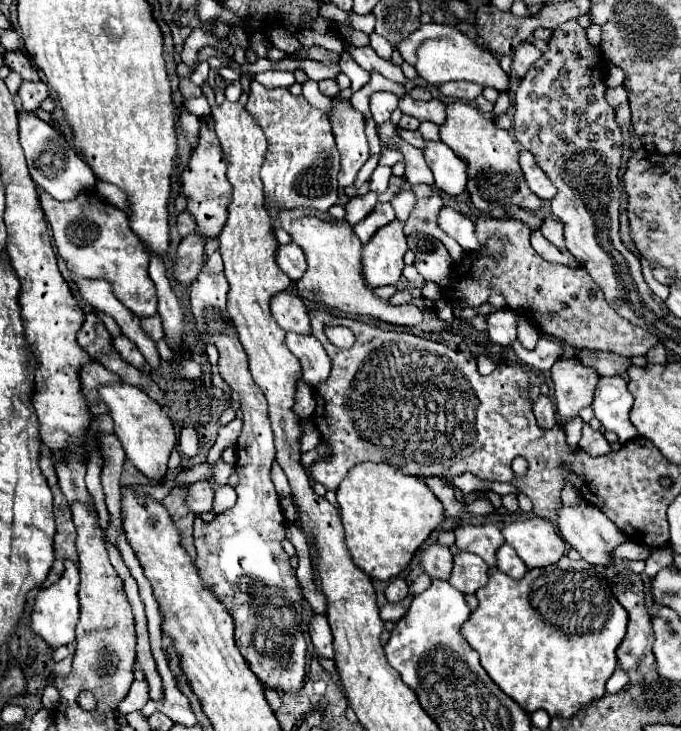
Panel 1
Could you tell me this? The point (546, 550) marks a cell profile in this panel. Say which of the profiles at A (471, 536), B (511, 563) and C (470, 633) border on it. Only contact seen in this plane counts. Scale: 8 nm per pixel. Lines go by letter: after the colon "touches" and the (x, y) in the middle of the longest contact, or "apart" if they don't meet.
A: touches (502, 534)
B: touches (517, 554)
C: touches (546, 565)

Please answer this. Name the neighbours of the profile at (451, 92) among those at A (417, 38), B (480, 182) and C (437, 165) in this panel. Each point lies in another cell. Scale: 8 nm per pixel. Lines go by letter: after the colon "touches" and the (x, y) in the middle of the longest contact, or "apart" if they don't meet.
A: touches (462, 80)
B: touches (464, 101)
C: apart

